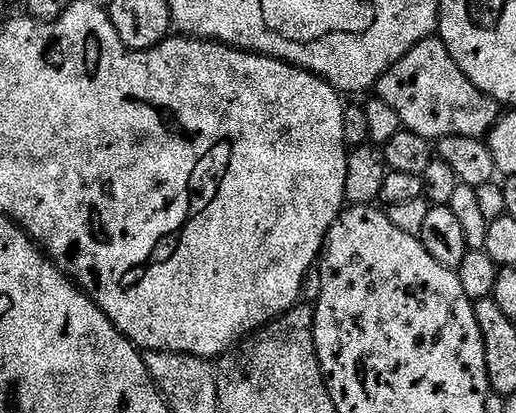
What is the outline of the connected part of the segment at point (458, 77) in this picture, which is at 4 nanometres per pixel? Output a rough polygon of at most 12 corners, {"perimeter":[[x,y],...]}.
{"perimeter":[[438,36],[416,44],[376,94],[407,131],[485,139],[499,103]]}

